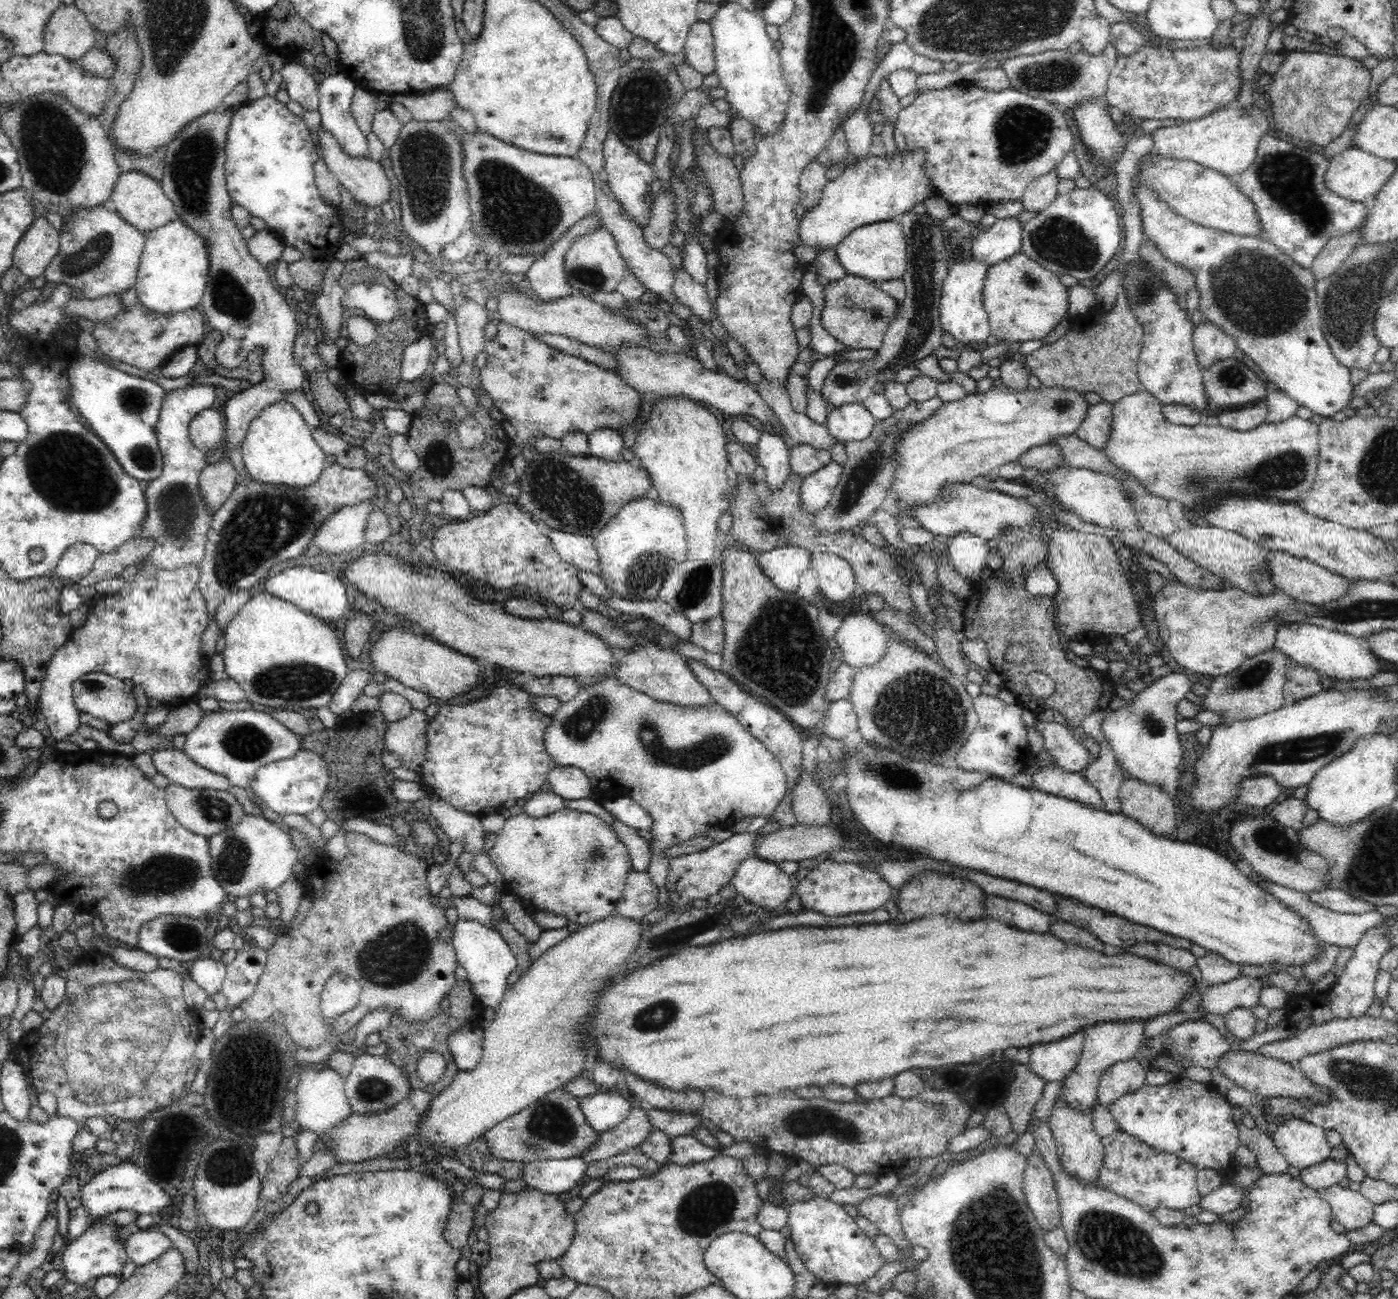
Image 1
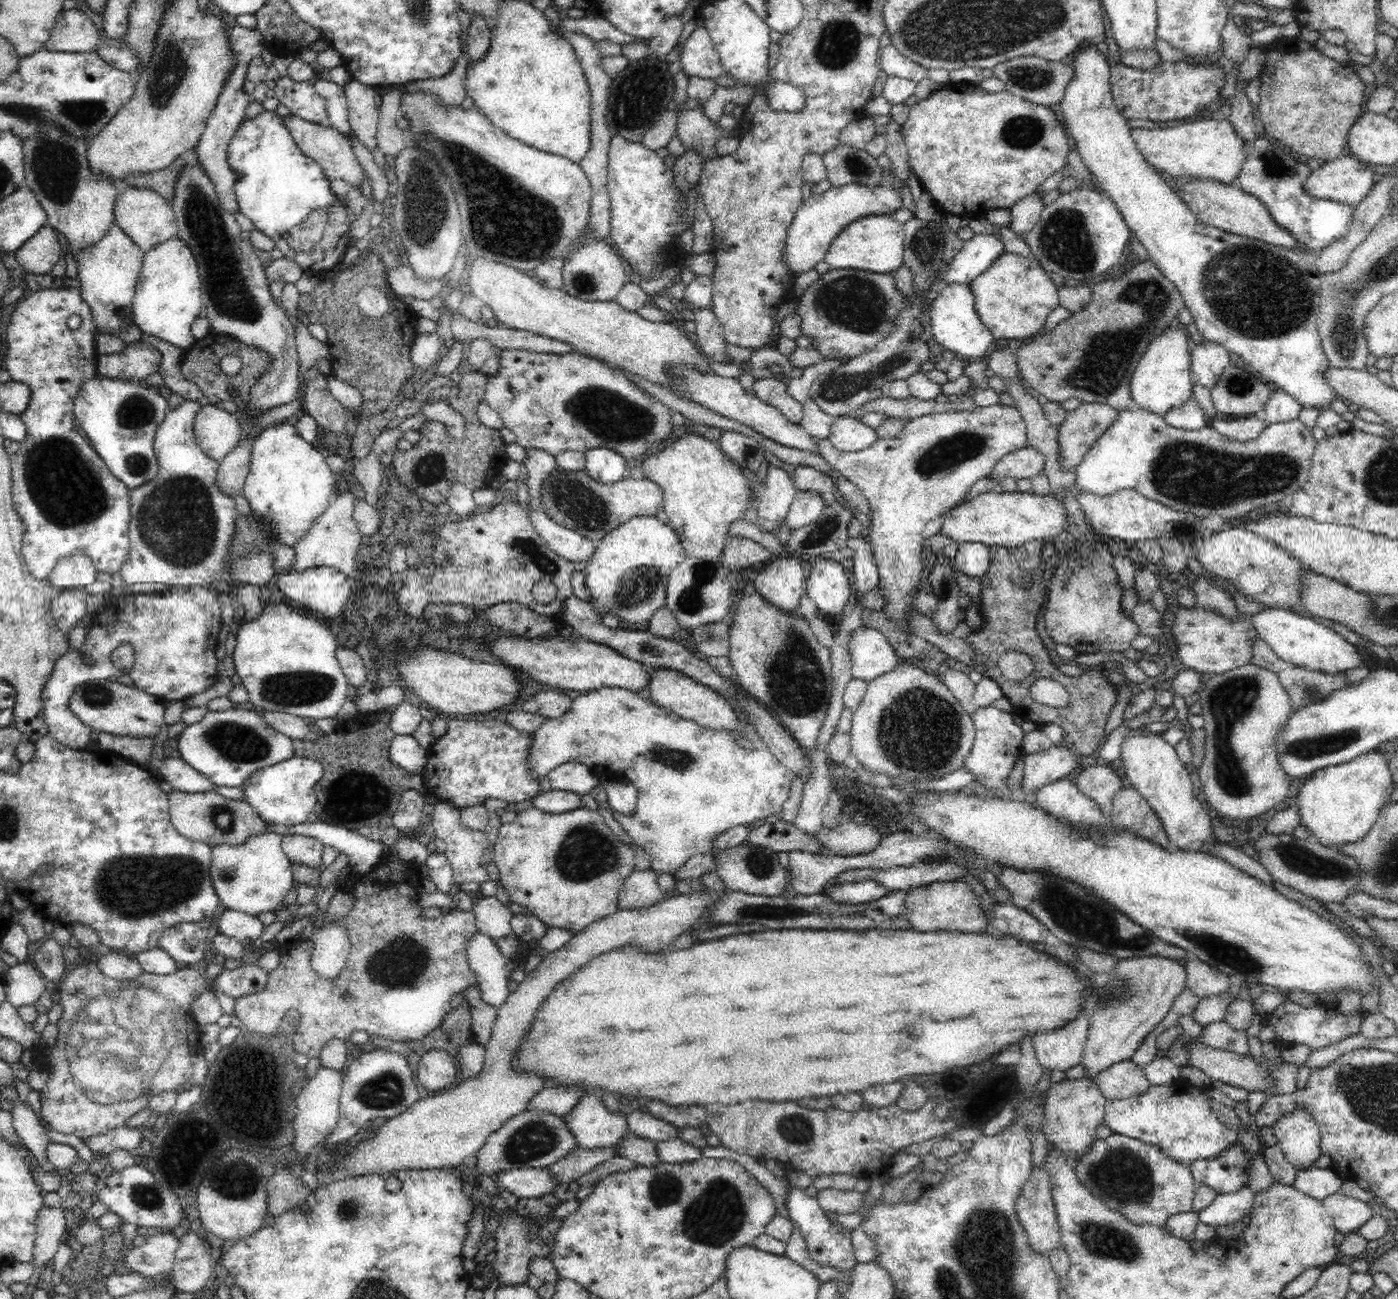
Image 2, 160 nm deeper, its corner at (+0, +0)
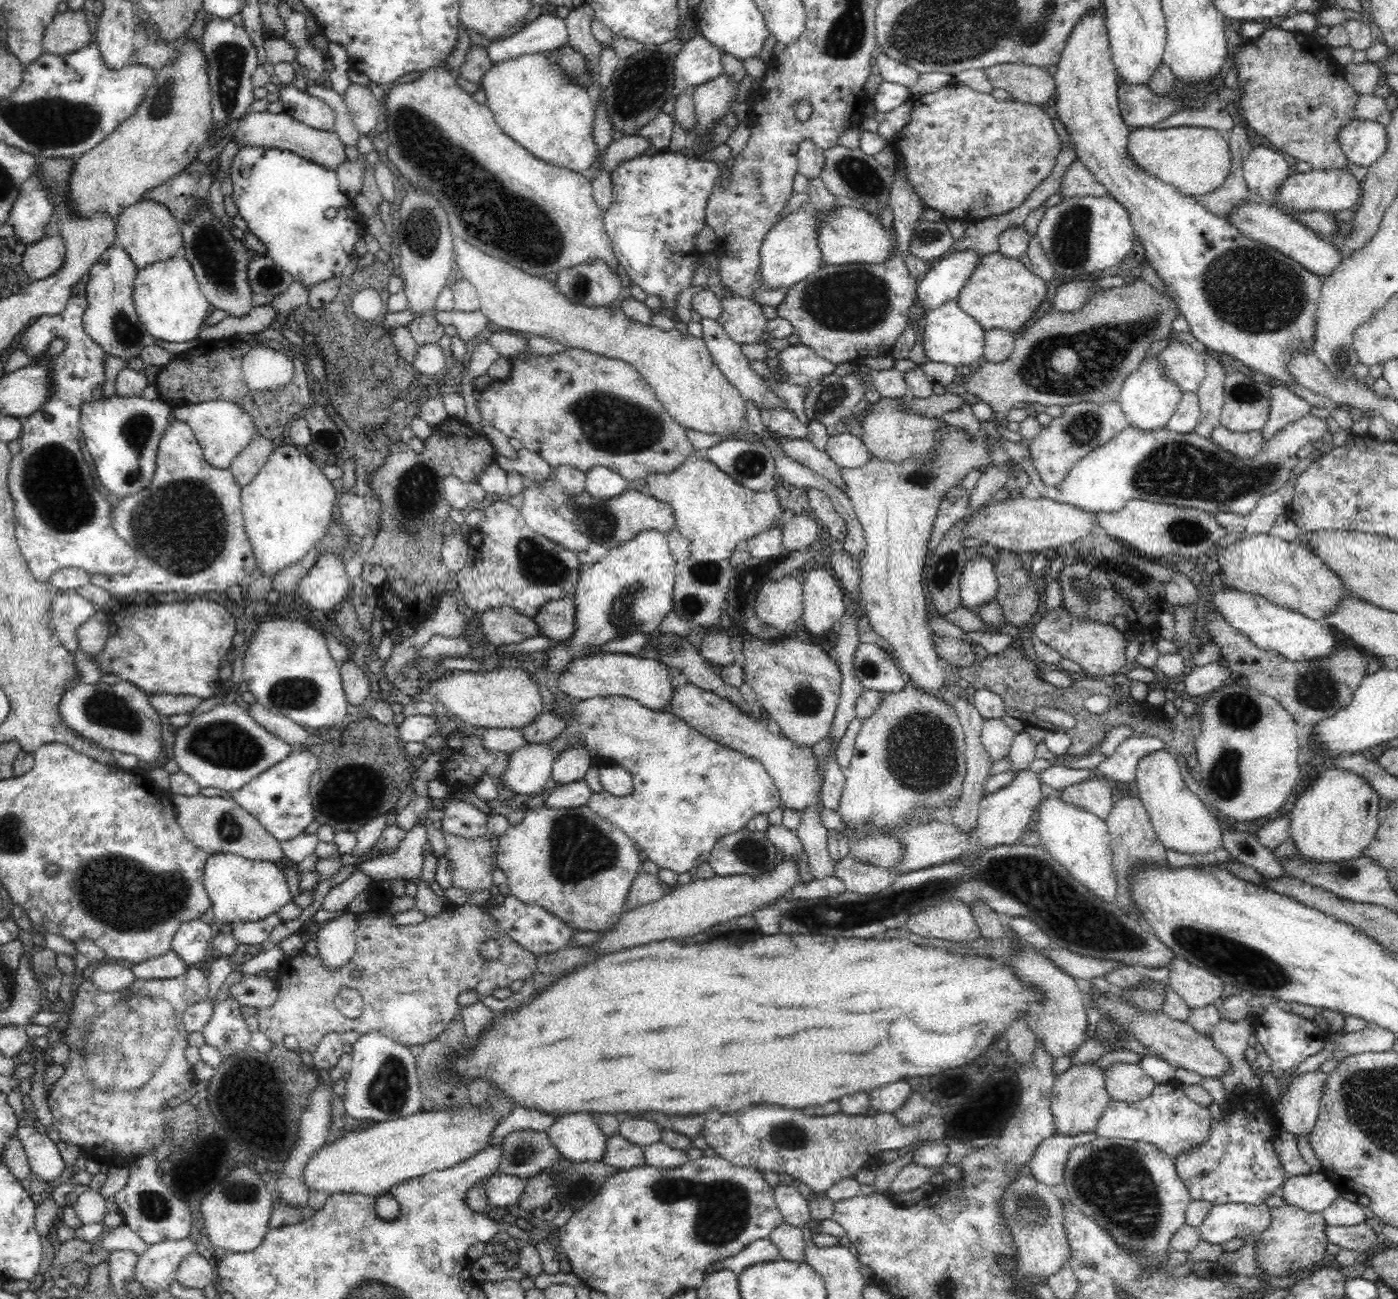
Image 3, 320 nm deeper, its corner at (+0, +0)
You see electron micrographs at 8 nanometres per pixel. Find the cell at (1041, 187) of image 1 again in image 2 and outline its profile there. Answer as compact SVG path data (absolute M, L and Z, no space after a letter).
M1036 192L1025 196L1021 201L1016 201L1011 206L1011 222L1008 227L1016 236L1025 240L1025 234L1028 234L1034 225L1040 220L1042 208L1042 199Z

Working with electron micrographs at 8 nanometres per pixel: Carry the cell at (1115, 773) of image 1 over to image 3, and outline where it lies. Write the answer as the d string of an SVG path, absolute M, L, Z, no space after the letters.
M1105 777L1073 784L1061 791L1061 800L1069 806L1080 808L1106 820L1114 807L1112 788Z

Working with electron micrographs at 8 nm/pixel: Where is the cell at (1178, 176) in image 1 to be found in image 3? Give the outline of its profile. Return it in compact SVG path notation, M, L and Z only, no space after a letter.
M1244 203L1233 208L1227 216L1227 220L1244 236L1276 249L1320 278L1331 275L1344 260L1339 248L1332 243L1332 240L1320 238L1313 230L1300 223L1290 213L1278 209L1276 206L1268 207L1254 203Z

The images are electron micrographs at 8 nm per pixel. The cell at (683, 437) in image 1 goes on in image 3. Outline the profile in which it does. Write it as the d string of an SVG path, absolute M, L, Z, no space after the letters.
M692 455L669 475L651 474L644 482L647 483L654 499L672 507L674 517L676 517L677 531L688 541L691 558L697 562L729 560L741 541L750 542L752 538L756 538L764 532L770 532L772 528L781 528L782 532L787 527L790 517L787 510L780 506L778 495L774 490L754 492L744 488L742 485L734 483L734 480L728 478L728 475L725 475L706 458L696 459Z

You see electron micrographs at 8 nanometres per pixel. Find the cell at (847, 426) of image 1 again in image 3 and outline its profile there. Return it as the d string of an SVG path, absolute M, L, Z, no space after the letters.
M848 431L832 435L827 441L826 453L840 469L860 468L870 459L862 439L848 433Z

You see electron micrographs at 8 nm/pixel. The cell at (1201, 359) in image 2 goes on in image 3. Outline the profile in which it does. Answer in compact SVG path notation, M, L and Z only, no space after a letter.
M1205 354L1205 361L1206 376L1196 392L1199 396L1199 418L1192 432L1210 439L1212 431L1221 426L1226 374L1216 358Z

